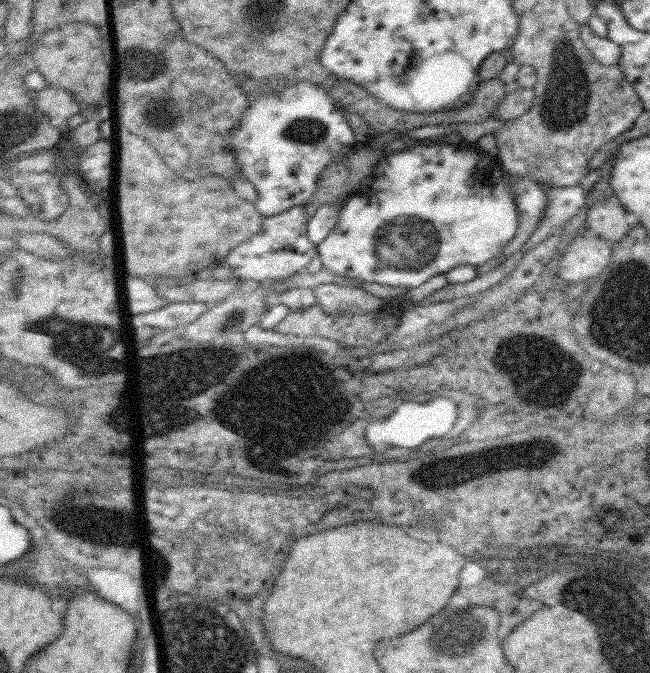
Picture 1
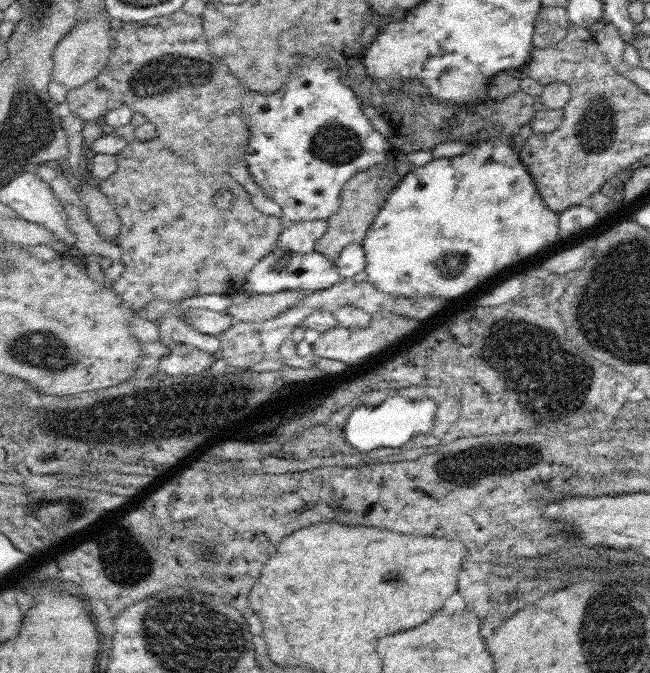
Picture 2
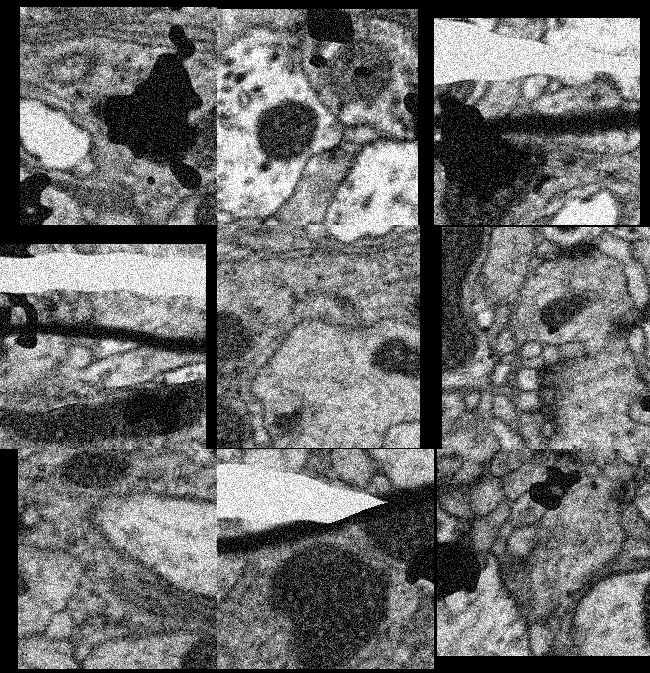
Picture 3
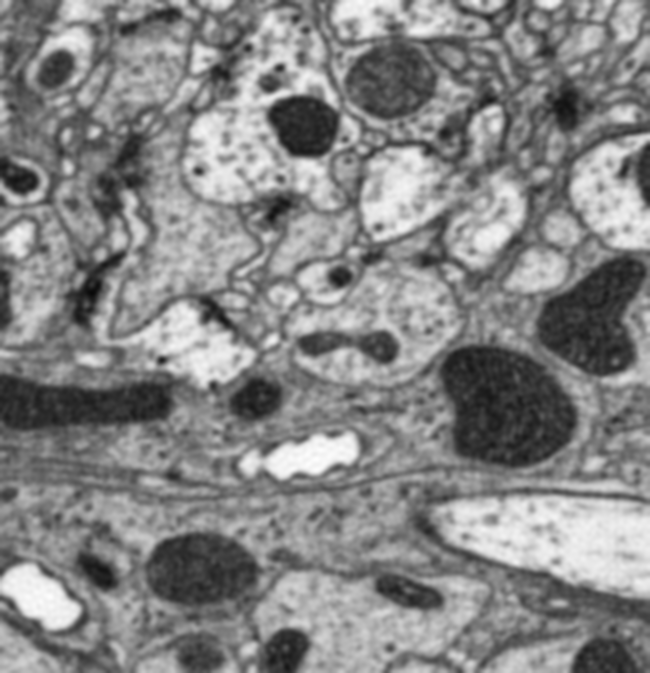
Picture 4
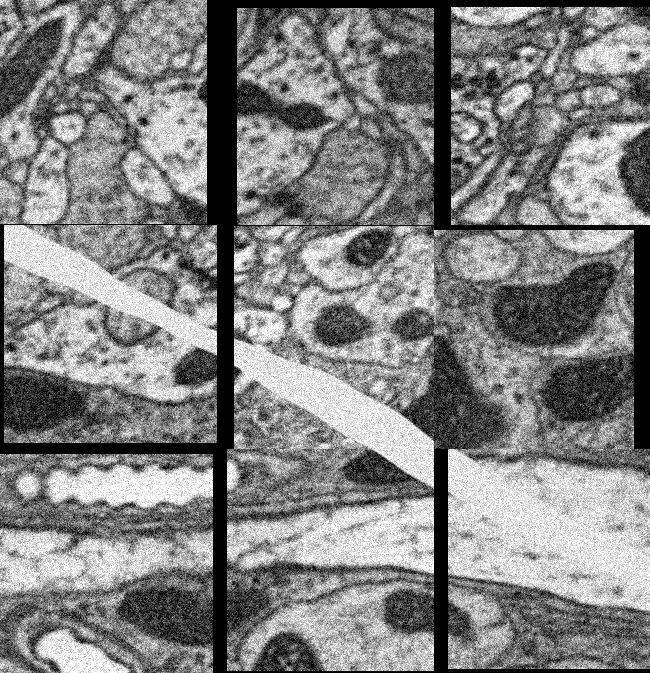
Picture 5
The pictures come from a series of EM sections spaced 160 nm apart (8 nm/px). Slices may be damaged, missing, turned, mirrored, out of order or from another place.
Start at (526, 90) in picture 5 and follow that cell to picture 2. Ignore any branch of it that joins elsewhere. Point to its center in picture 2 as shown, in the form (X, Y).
(462, 225)

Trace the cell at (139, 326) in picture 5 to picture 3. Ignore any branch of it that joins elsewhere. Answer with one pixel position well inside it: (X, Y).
(578, 393)

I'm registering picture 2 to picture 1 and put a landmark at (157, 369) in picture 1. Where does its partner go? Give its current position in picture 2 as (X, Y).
(204, 391)

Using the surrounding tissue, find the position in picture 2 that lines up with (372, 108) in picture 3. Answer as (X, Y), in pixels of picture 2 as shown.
(413, 126)

